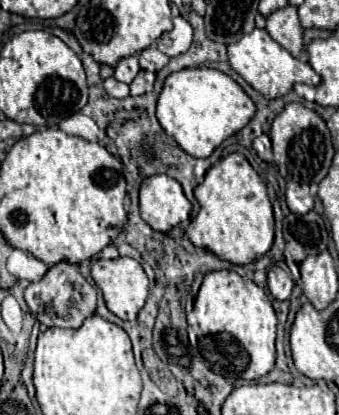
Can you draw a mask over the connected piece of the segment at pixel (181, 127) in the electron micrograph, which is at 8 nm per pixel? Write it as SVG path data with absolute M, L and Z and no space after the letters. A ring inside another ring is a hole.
M186 67L166 77L158 97L156 117L188 155L208 157L224 139L240 131L256 113L256 105L244 89L226 73L210 67Z

